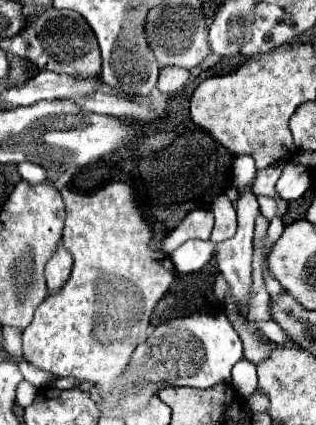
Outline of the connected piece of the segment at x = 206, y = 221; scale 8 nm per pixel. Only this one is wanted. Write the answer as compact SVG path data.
M193 210L189 212L183 222L165 236L163 240L163 252L171 254L177 246L183 242L197 238L197 240L209 240L213 230L213 212L211 210Z

